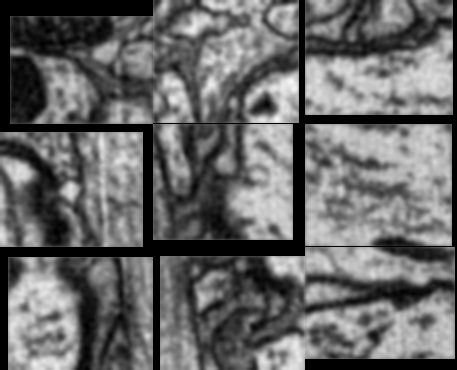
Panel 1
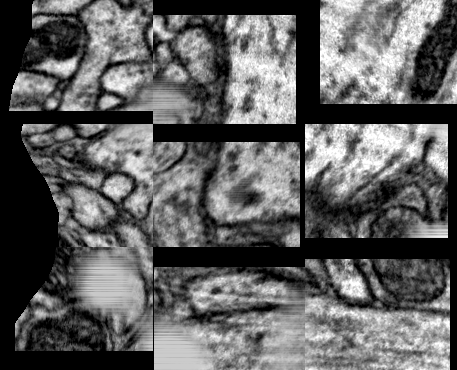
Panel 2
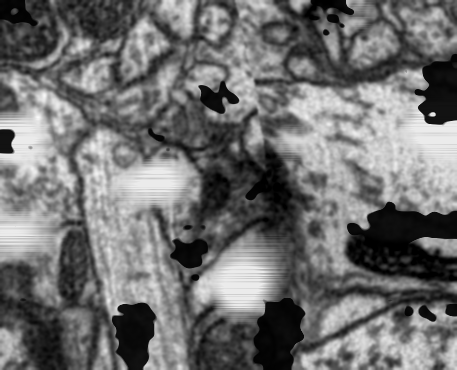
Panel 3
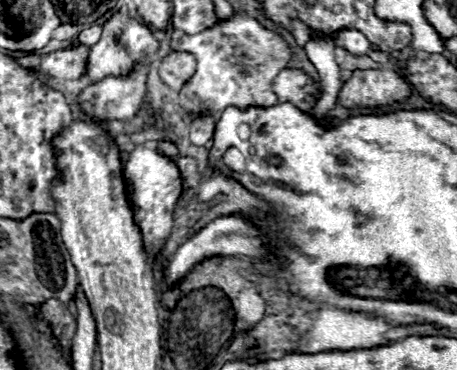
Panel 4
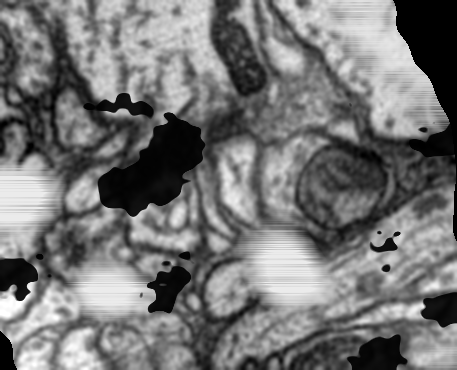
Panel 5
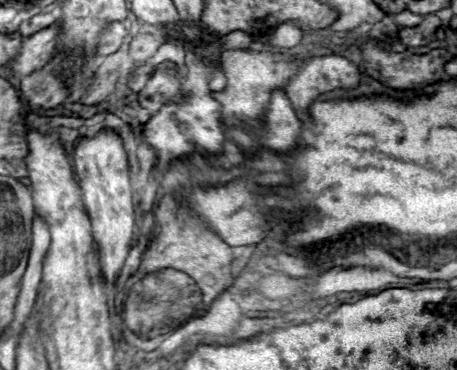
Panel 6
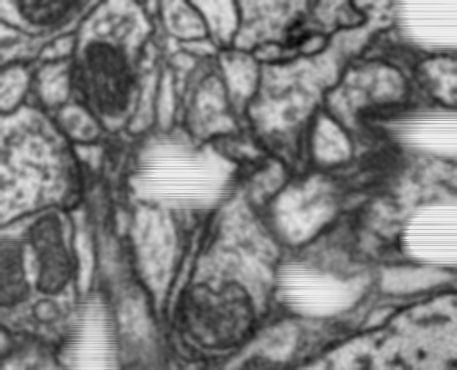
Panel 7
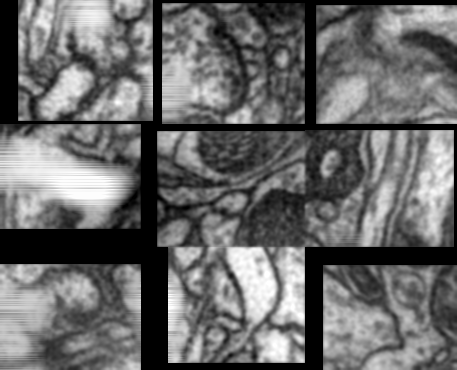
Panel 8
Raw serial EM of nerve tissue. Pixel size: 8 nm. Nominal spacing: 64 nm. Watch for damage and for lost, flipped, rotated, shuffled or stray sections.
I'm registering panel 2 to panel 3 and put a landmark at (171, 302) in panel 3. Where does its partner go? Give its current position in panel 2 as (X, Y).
(347, 312)

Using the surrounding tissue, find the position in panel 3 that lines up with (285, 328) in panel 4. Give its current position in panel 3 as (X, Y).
(317, 314)

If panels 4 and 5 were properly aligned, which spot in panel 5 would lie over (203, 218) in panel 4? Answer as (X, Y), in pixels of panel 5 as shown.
(242, 228)

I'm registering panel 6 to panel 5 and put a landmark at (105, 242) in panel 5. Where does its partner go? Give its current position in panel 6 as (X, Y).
(189, 67)

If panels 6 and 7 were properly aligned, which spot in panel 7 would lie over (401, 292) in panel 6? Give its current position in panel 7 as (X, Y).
(455, 299)

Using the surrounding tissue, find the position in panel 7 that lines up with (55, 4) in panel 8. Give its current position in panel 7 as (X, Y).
(175, 84)

